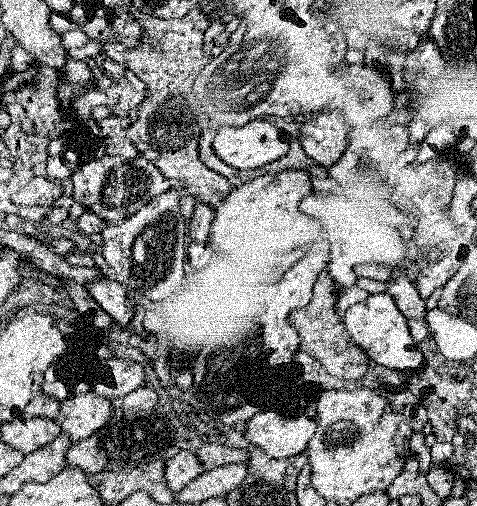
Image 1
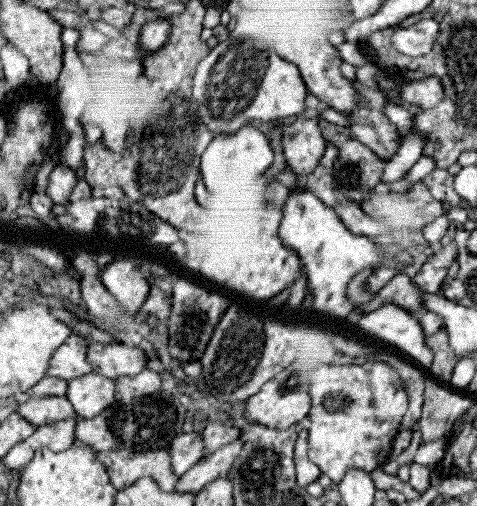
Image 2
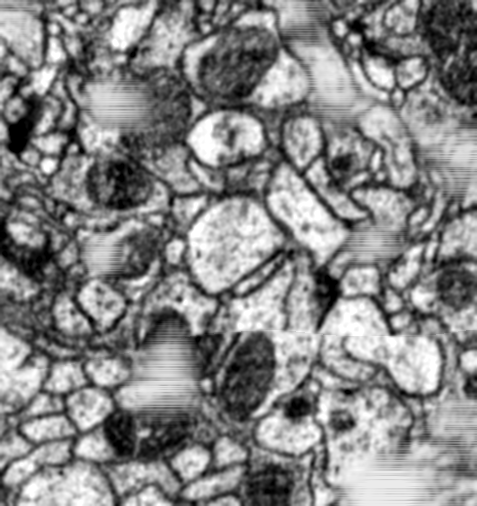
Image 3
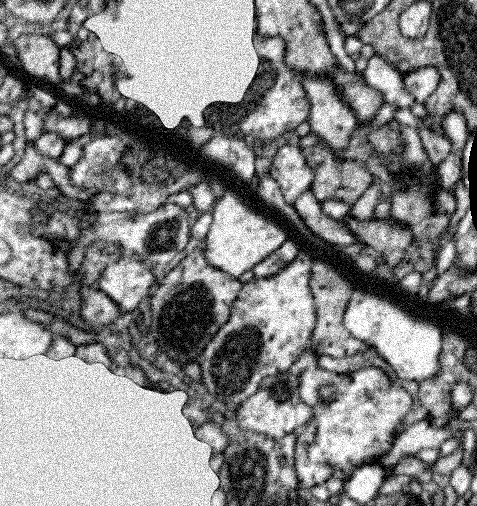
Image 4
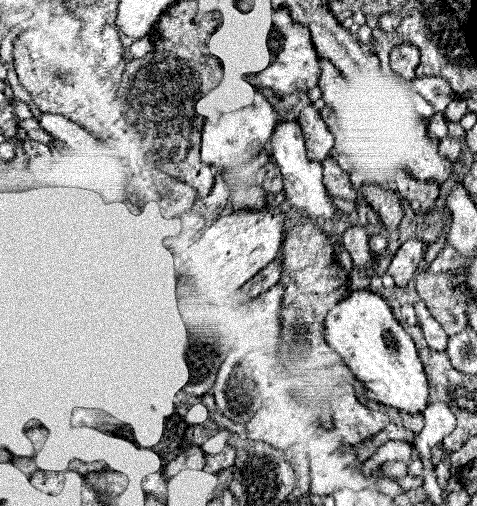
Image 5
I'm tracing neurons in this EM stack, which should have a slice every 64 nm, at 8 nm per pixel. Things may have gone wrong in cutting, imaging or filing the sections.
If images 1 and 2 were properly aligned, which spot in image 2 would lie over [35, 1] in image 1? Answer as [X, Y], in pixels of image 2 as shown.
[34, 2]

